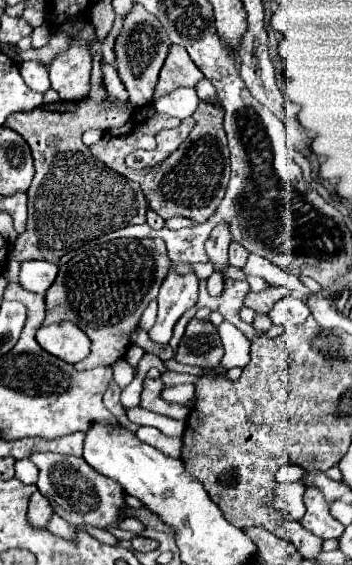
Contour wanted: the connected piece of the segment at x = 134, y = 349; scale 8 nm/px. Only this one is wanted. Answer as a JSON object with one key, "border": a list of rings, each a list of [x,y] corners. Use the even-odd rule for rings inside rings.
{"border":[[[131,345],[126,354],[125,360],[135,368],[136,374],[138,372],[139,360],[142,358],[144,353],[145,353],[145,351],[142,348],[136,346],[136,345]]]}

